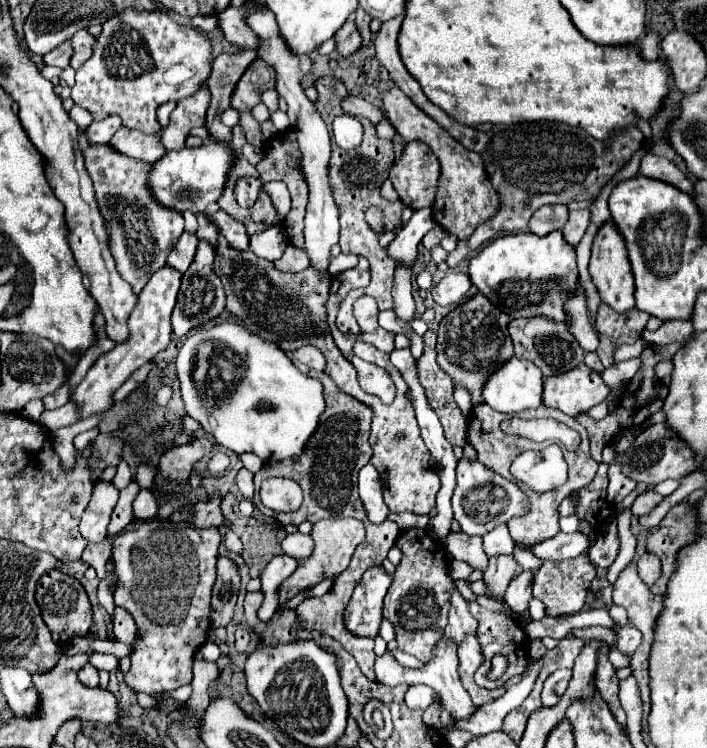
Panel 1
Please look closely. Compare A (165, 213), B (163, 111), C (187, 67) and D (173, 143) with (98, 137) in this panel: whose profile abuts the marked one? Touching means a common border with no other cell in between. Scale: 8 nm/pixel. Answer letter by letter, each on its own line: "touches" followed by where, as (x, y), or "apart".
A: touches (91, 140)
B: apart
C: touches (108, 115)
D: apart

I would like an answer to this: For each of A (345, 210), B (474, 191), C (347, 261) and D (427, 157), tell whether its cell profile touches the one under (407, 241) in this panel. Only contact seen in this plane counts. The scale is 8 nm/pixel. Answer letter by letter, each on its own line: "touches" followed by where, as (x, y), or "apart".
A: touches (389, 257)
B: touches (432, 216)
C: apart
D: touches (422, 207)

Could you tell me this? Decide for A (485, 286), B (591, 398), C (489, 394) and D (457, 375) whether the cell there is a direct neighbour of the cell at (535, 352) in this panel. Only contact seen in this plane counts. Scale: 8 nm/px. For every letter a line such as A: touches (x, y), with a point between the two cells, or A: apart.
A: touches (544, 317)
B: touches (564, 371)
C: touches (530, 362)
D: touches (509, 337)

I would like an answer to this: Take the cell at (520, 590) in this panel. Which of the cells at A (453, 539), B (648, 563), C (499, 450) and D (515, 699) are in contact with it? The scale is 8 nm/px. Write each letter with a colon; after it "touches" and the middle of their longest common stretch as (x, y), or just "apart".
A: apart
B: apart
C: apart
D: apart

